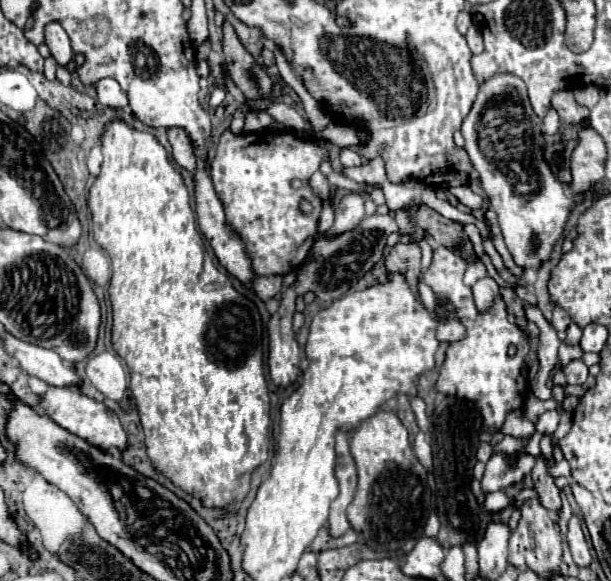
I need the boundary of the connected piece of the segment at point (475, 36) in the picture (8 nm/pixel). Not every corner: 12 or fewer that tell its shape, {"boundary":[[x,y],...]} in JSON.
{"boundary":[[472,25],[466,33],[472,53],[482,53],[482,33]]}

